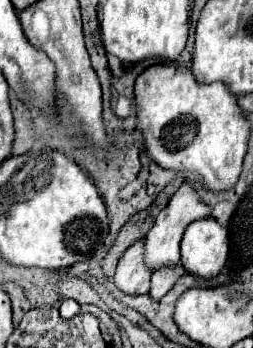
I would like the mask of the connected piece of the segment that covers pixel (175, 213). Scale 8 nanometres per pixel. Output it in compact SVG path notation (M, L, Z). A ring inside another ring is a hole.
M185 181L177 193L171 197L169 205L159 213L153 229L147 233L147 245L145 245L145 263L157 271L161 265L173 265L179 261L179 243L181 243L181 237L187 229L189 223L197 221L197 219L203 219L203 217L209 217L211 215L211 207L207 203L203 203L203 199L199 197L197 189L193 187L193 183Z

